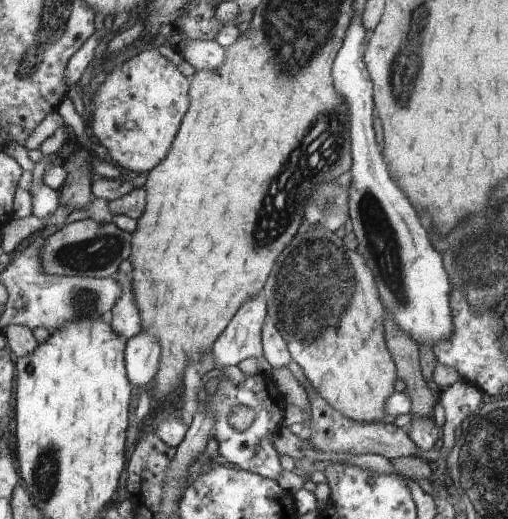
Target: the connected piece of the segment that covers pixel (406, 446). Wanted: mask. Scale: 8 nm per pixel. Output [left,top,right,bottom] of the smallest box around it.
[307,384,443,465]

